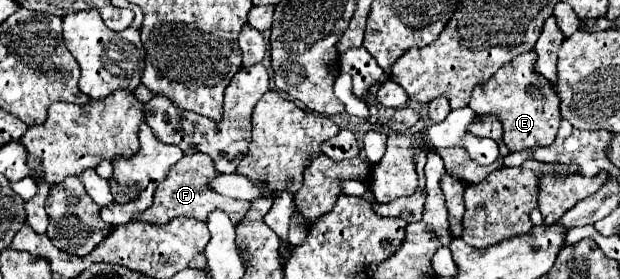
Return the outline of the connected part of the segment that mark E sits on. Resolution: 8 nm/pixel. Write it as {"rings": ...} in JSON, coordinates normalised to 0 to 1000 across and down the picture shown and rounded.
{"rings":[[[853,183],[847,197],[837,197],[827,211],[827,226],[818,226],[792,269],[782,297],[769,305],[763,319],[763,348],[756,384],[769,412],[795,412],[811,448],[811,513],[821,541],[840,541],[847,527],[866,527],[866,520],[885,520],[892,513],[905,405],[902,405],[902,348],[892,326],[892,305],[869,262],[863,262],[863,219],[866,190]]]}

